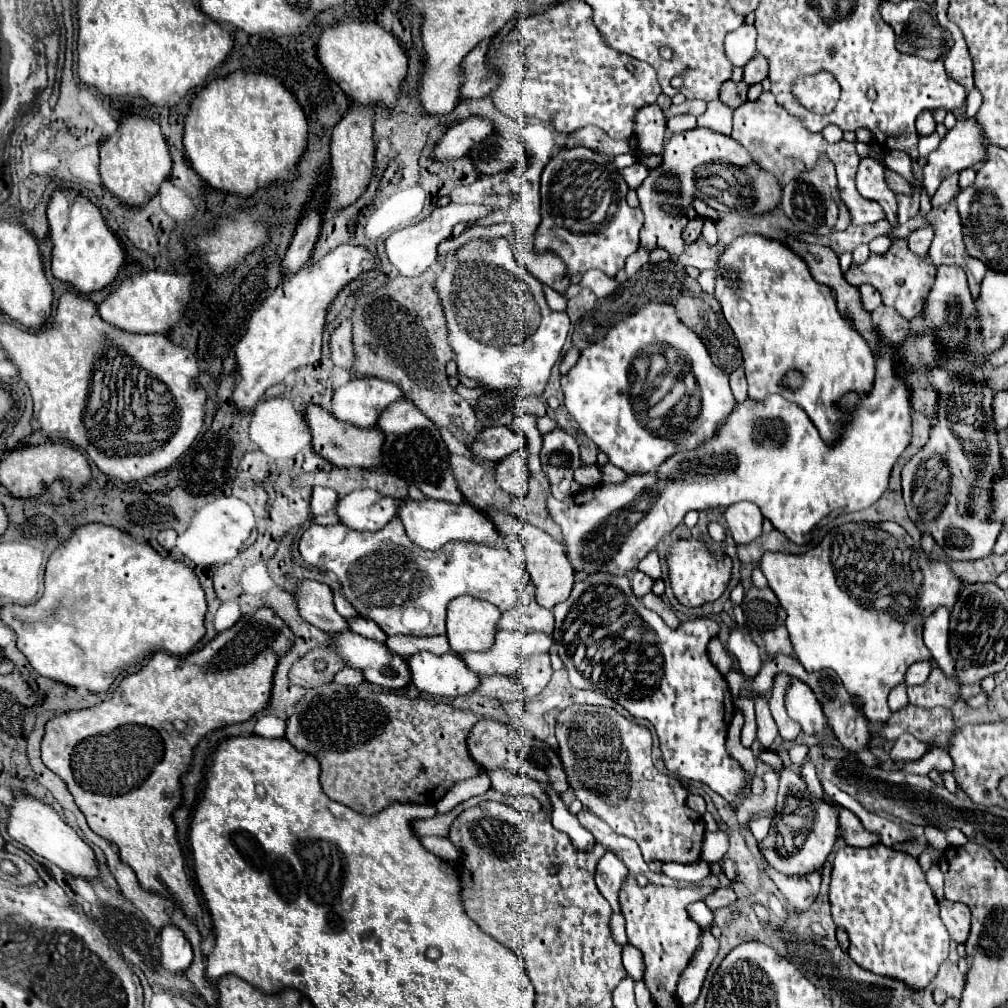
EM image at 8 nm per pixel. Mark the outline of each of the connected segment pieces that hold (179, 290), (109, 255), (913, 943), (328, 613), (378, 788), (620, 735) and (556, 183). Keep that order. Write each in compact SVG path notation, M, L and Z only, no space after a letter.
M155 270L125 276L121 284L97 306L97 312L103 320L115 324L117 328L125 328L127 332L167 334L167 330L173 328L173 324L177 324L185 312L191 282L193 282L191 276L167 274Z
M57 188L47 206L47 220L53 242L51 270L57 280L73 284L83 294L101 290L115 280L123 264L123 248L109 230L101 210L87 196L71 188Z
M873 844L869 848L843 846L835 856L829 902L833 922L837 928L843 928L849 934L849 956L869 972L899 978L913 990L921 990L935 978L939 966L947 960L951 938L939 918L939 904L925 882L925 872L921 870L919 862L903 850L883 844Z
M297 580L295 586L295 608L303 620L331 634L349 630L343 616L339 616L333 608L333 592L327 584L315 580Z
M337 684L321 686L307 702L299 702L287 720L285 738L301 752L313 754L321 764L323 792L359 814L377 814L393 802L417 802L437 804L441 796L459 780L467 780L479 774L479 766L473 762L467 750L467 736L481 716L459 710L451 704L407 698L393 694L377 694L371 690L341 688Z
M571 706L557 718L559 756L567 772L567 780L577 794L577 800L607 822L617 834L633 838L645 862L679 862L693 864L701 860L701 844L705 836L705 822L701 814L689 808L689 790L673 776L661 774L651 760L651 730L629 722L613 708L603 706Z
M577 146L565 152L555 154L543 170L541 176L541 224L535 236L537 252L553 252L565 262L567 274L585 274L591 268L605 272L613 278L623 266L627 256L637 252L639 248L639 230L643 226L643 212L637 208L629 208L625 196L629 188L615 164L593 152L591 148Z

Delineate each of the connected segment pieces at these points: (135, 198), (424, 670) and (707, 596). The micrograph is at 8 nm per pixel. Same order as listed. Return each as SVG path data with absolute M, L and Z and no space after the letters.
M139 114L123 116L117 132L107 136L101 142L101 162L99 172L103 186L117 196L123 204L141 206L147 204L159 190L161 182L169 178L171 172L171 156L167 140L161 132L159 120L141 118Z
M453 652L447 654L419 654L407 660L411 682L419 692L443 698L457 698L477 688L479 676L473 676L465 662Z
M679 540L673 544L667 556L667 566L673 594L683 606L701 606L717 600L723 594L731 574L731 560L727 558L725 562L717 562L701 540Z

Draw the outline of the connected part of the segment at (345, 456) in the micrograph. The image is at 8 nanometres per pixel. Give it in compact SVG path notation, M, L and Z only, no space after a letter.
M307 406L305 410L305 422L309 426L309 432L313 436L313 450L323 456L327 462L343 468L373 468L377 466L377 456L381 456L381 432L377 428L353 428L351 424L337 422L331 412L323 410L321 406Z

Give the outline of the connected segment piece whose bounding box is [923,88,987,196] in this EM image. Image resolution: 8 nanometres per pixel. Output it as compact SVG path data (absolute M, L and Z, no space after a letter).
M976 88L967 95L965 100L966 121L957 122L957 124L947 132L947 136L941 140L941 144L929 154L927 164L923 166L923 186L927 188L929 196L933 196L933 194L937 192L937 188L941 186L941 182L943 182L947 176L951 176L953 172L971 168L973 164L985 160L985 146L987 146L987 142L981 140L979 130L977 130L977 126L975 126L975 115L981 106L981 98L982 96Z

